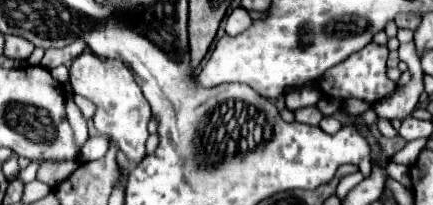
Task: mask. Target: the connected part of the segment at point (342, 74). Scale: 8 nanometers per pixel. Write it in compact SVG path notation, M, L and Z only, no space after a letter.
M371 42L363 50L351 54L347 60L333 66L331 70L327 70L319 80L315 80L315 88L321 92L323 98L337 98L337 100L359 98L369 104L375 104L379 100L383 100L395 88L395 82L391 82L385 72L387 54L389 54L387 46L377 46L375 42Z

